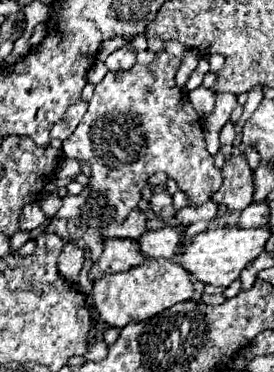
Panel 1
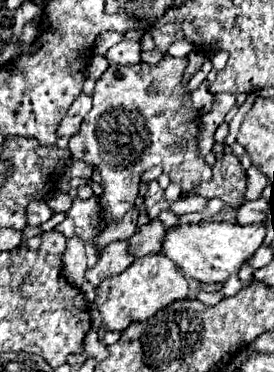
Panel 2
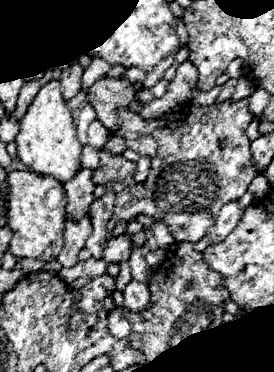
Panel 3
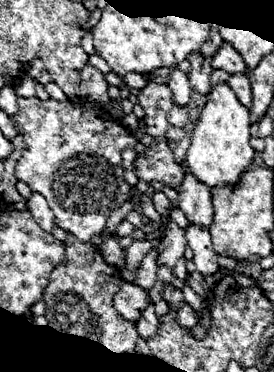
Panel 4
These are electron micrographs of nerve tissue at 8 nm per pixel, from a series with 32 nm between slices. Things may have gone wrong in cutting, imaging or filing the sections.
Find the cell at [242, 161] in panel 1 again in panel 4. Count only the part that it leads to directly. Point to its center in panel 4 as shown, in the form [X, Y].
[155, 97]

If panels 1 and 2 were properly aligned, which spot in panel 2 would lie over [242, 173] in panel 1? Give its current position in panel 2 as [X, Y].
[236, 170]

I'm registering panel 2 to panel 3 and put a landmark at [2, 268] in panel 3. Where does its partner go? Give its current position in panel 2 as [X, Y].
[103, 347]

